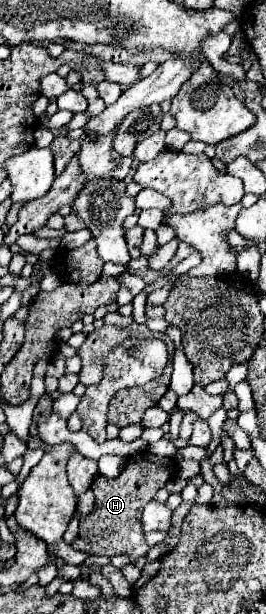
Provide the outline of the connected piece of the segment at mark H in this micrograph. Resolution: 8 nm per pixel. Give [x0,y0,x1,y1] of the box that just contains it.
[71,452,177,556]

